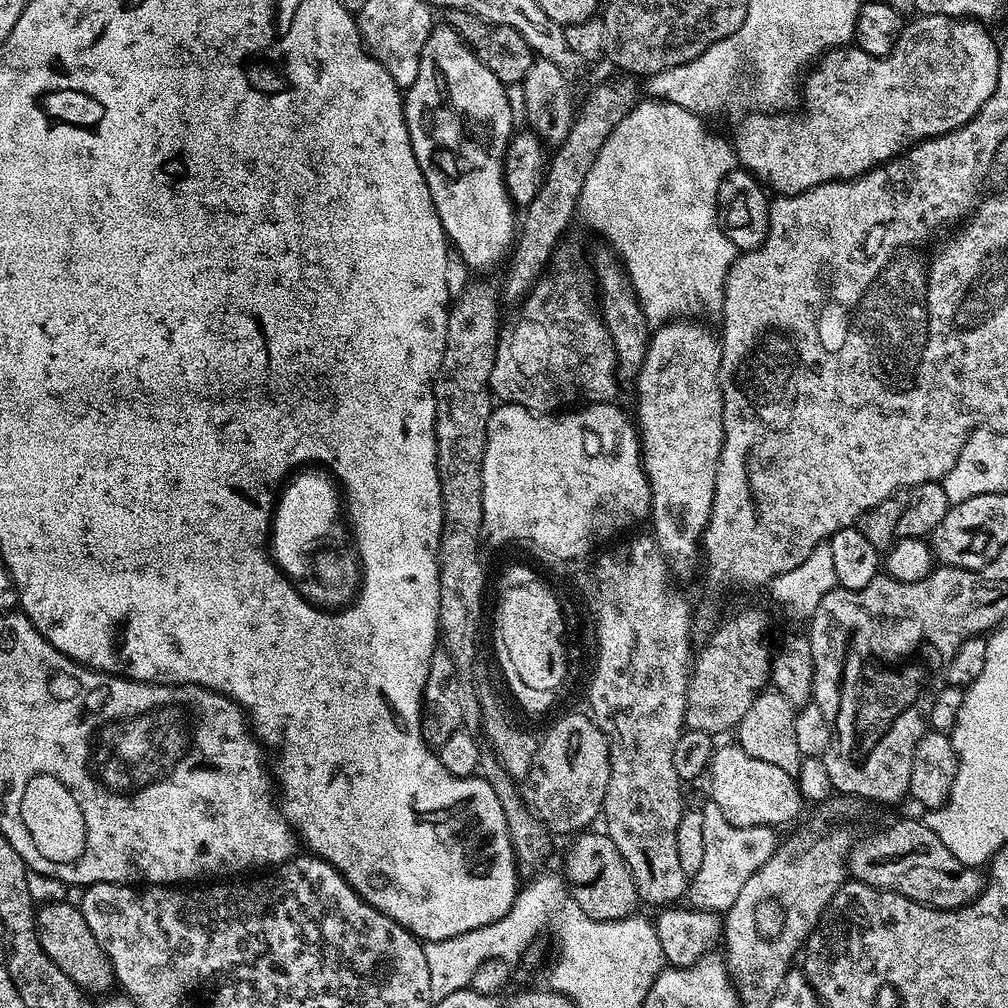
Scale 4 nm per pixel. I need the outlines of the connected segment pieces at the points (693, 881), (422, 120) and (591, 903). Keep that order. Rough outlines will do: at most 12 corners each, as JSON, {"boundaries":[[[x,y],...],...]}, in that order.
{"boundaries":[[[702,808],[702,867],[687,903],[717,914],[777,852],[775,827]],[[452,28],[403,102],[451,247],[494,267],[518,236],[512,106]],[[603,831],[573,839],[564,860],[591,920],[637,911],[634,878]]]}

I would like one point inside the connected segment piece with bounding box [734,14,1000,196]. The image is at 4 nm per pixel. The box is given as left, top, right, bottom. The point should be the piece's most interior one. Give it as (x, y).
(860, 110)

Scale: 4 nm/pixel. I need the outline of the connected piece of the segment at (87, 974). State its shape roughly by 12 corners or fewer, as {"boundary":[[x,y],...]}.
{"boundary":[[79,907],[37,911],[42,950],[81,992],[111,993],[110,958]]}

